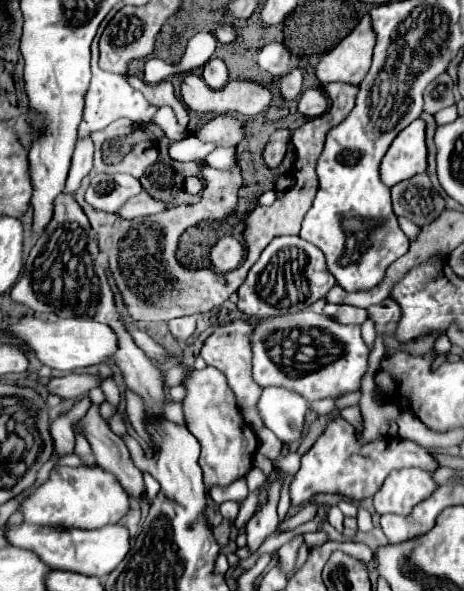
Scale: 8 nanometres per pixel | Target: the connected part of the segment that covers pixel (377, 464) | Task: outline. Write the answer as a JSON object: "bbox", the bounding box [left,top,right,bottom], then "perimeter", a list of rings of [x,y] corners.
{"bbox":[290,417,440,505],"perimeter":[[[336,417],[326,425],[324,433],[316,439],[312,449],[302,457],[302,467],[290,485],[292,505],[300,505],[316,493],[340,493],[342,497],[352,501],[374,497],[374,493],[380,489],[388,473],[402,467],[420,467],[432,473],[440,465],[430,449],[420,447],[408,439],[386,437],[386,441],[380,439],[360,445],[356,441],[352,425],[346,423],[342,417]]]}

